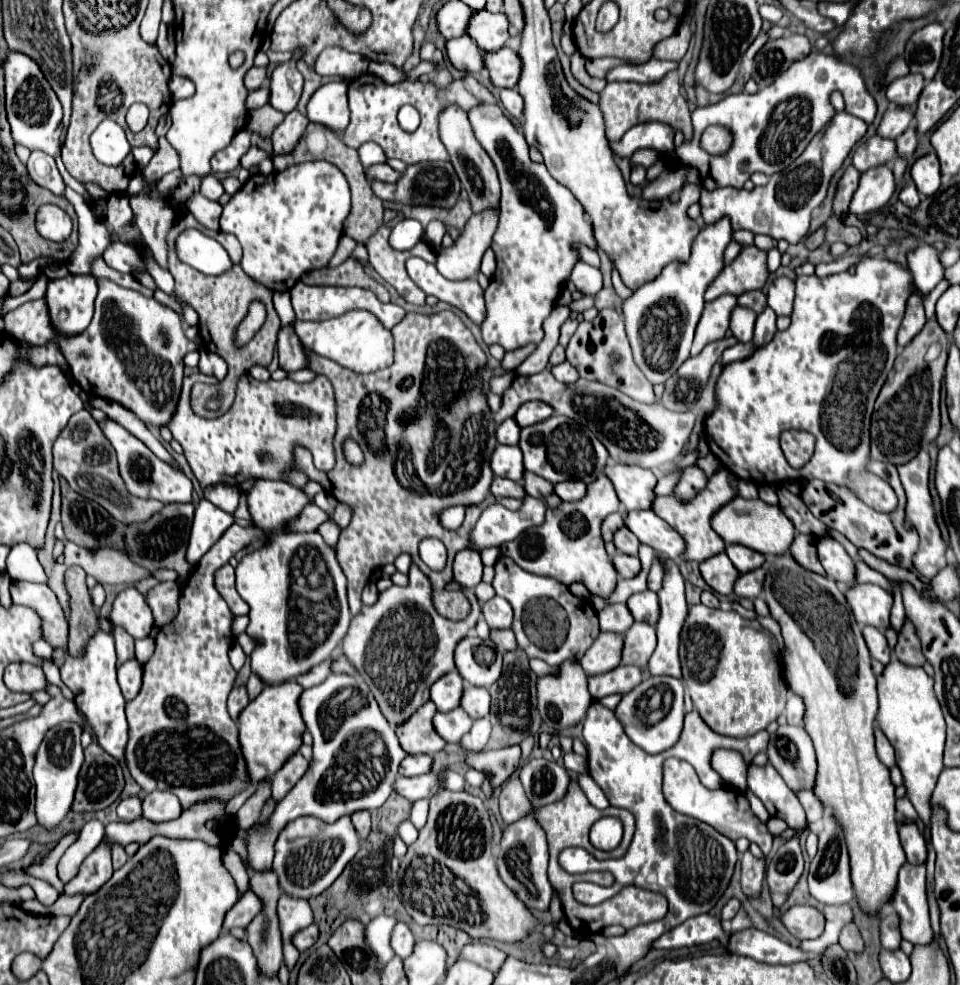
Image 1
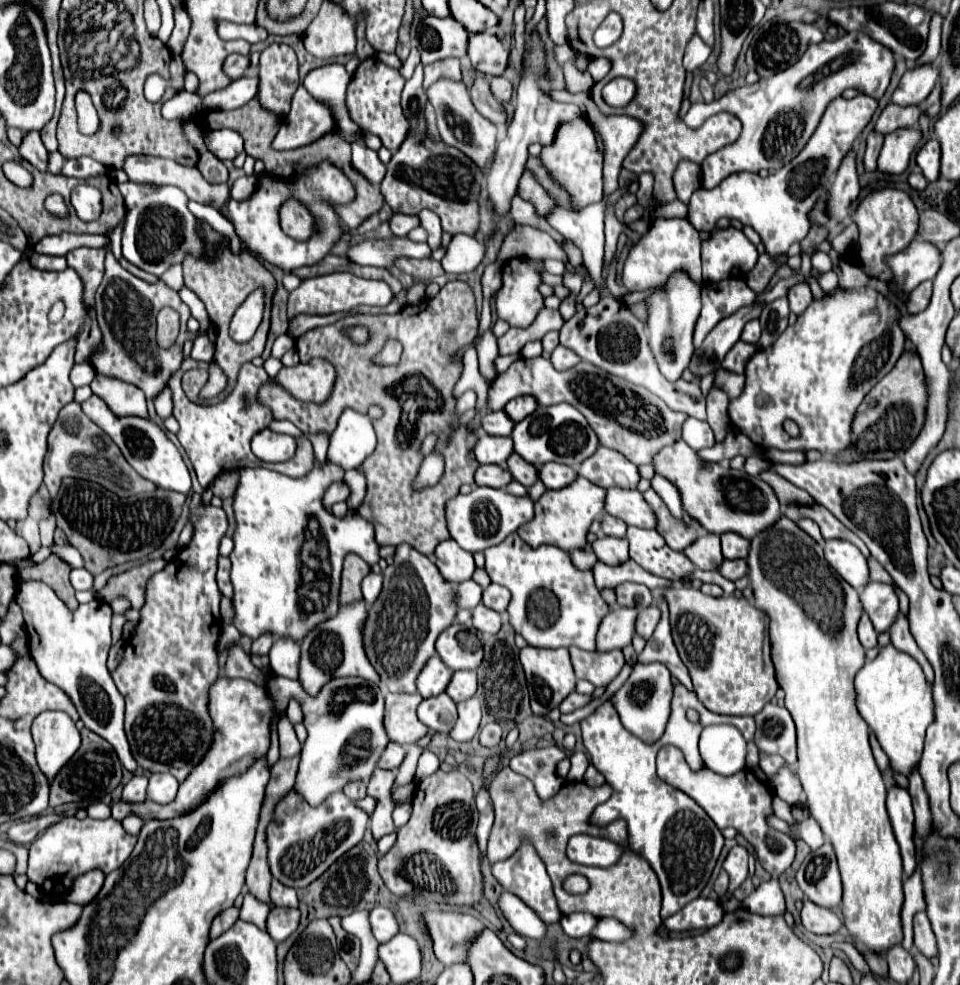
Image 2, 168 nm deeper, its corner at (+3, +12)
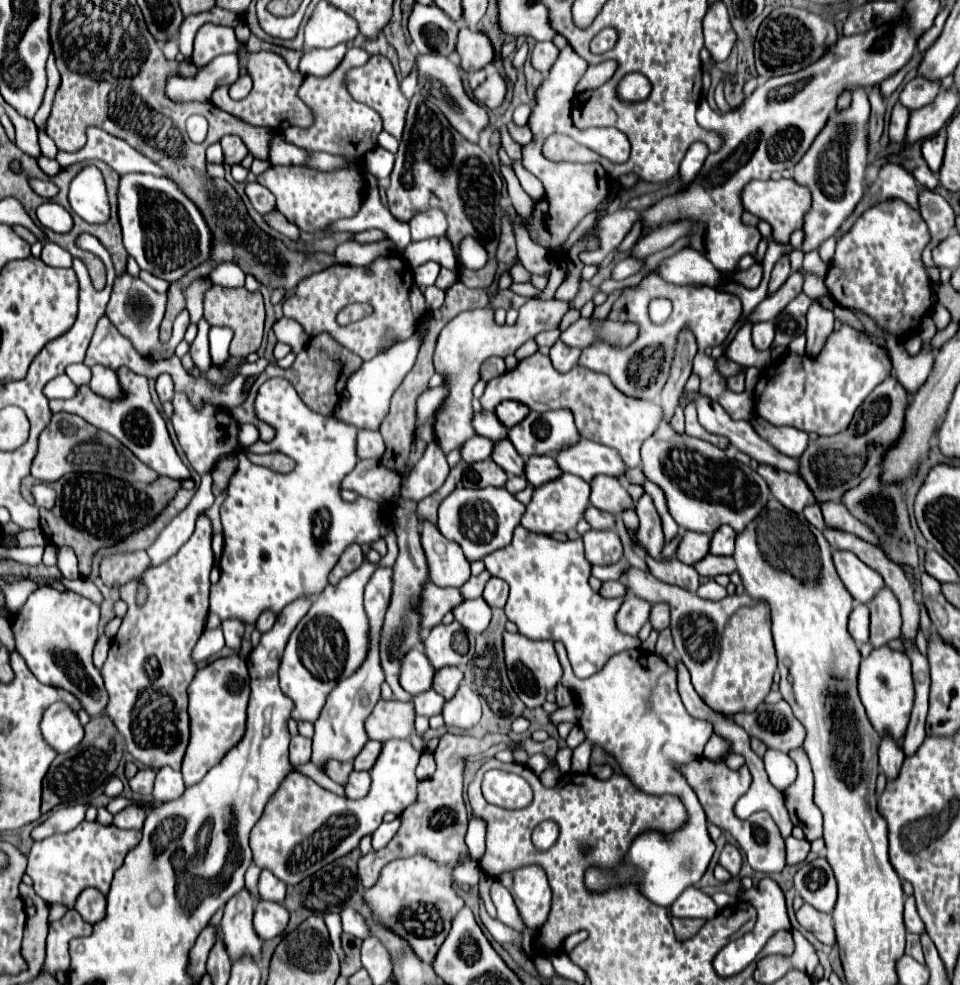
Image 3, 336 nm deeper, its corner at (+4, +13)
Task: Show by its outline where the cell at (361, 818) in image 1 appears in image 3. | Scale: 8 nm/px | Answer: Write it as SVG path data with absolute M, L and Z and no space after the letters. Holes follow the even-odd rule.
M330 759L328 763L324 763L324 773L332 779L332 781L336 781L336 783L346 783L346 779L348 779L348 773L352 771L352 763L340 763L340 761L336 761L336 759Z

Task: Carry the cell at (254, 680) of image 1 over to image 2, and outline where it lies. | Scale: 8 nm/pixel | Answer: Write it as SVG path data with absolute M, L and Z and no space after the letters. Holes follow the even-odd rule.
M265 634L265 636L257 638L253 642L253 646L251 646L251 654L255 654L255 656L267 656L269 650L271 650L271 646L273 646L273 640L275 638L271 638L271 634Z

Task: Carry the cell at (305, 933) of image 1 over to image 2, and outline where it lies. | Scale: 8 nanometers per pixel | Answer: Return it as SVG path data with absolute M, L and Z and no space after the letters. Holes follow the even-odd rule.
M273 908L267 918L267 932L275 942L287 940L299 926L301 912L297 908Z

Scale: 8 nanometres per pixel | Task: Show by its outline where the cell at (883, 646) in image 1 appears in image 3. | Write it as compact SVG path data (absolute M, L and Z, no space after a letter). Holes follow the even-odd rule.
M862 603L854 605L854 609L850 613L850 621L848 621L848 631L854 641L858 641L858 643L868 641L868 607L866 605L862 605Z

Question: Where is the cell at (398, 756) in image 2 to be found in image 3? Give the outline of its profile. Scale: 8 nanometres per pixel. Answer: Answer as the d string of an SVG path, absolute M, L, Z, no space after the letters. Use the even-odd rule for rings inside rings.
M368 741L368 743L362 747L360 755L356 755L356 759L354 759L354 769L356 769L356 771L370 771L370 767L372 767L374 761L376 761L376 757L380 755L380 749L382 749L382 745L380 745L378 741Z

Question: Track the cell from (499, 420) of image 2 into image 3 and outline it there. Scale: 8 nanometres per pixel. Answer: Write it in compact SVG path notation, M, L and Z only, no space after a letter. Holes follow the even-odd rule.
M478 411L478 413L474 413L472 427L474 427L476 435L488 437L492 441L506 439L506 427L498 421L498 417L492 411Z

